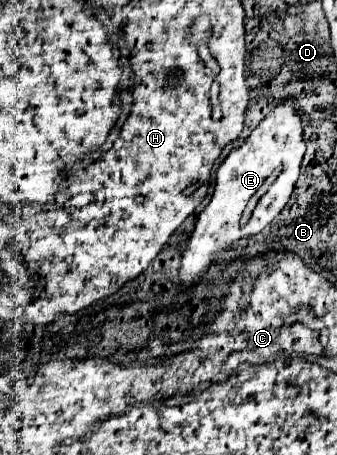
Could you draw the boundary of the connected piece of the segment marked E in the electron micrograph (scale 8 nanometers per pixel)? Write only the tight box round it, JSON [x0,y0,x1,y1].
[179,99,305,307]

